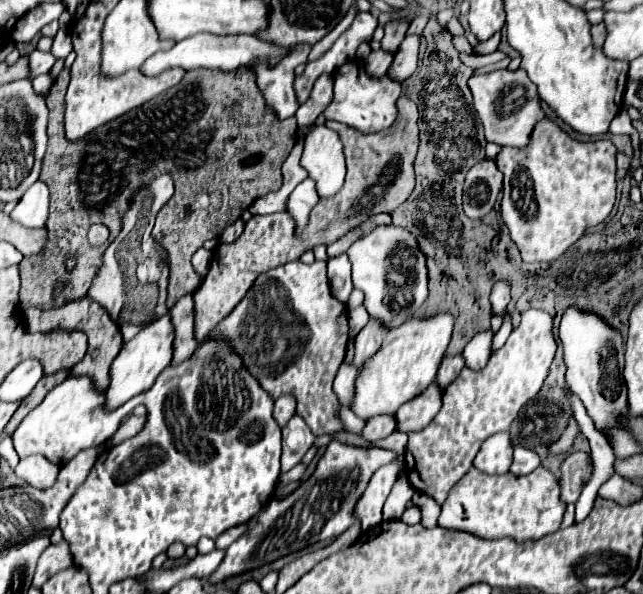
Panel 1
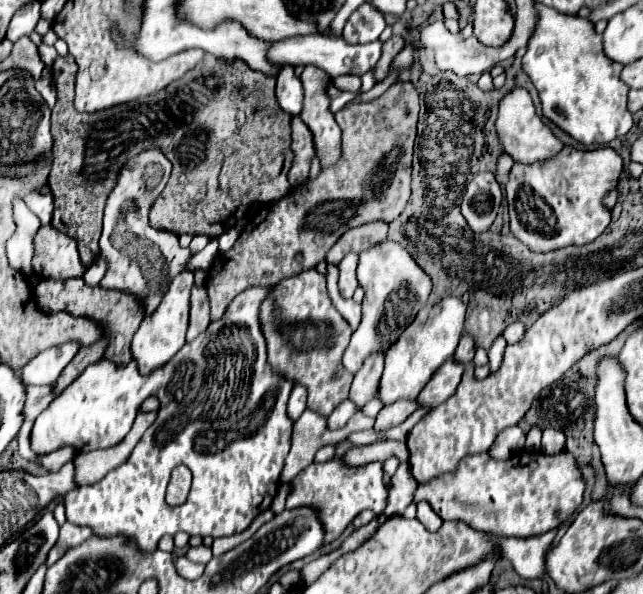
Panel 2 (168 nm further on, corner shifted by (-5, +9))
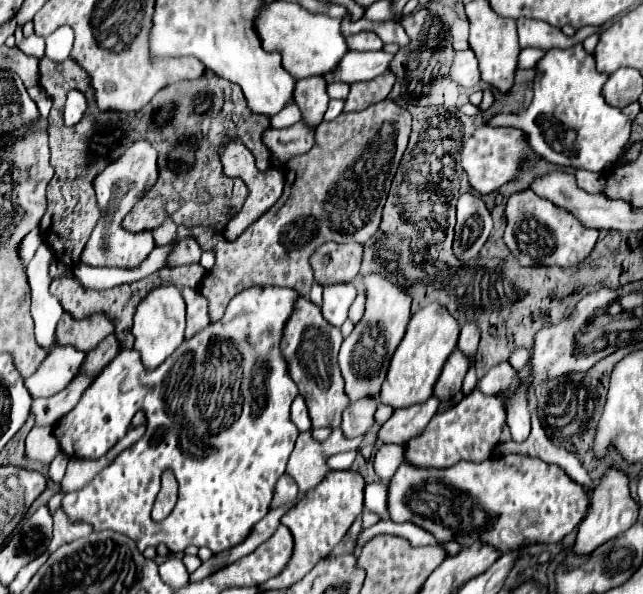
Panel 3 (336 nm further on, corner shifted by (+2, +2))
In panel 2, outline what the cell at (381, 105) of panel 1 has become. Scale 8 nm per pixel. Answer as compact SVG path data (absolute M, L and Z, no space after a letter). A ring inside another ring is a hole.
M338 76L332 82L340 90L348 90L348 92L358 92L360 90L360 76Z

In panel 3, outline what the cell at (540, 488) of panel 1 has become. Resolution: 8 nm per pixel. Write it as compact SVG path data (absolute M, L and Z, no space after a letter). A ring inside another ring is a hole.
M503 455L491 457L483 463L459 461L449 469L417 469L409 463L401 463L393 479L389 481L389 517L395 523L413 521L427 529L437 541L457 541L467 547L473 543L485 543L499 553L509 553L531 543L559 543L571 533L587 515L589 497L585 489L573 481L559 465L541 461L527 455Z

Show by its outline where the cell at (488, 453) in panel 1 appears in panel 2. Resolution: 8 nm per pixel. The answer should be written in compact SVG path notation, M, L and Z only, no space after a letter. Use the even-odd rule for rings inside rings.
M518 426L506 428L506 430L498 436L498 442L492 446L490 456L492 456L492 458L510 458L510 454L512 454L514 450L522 450L522 448L524 448L524 442L526 442L526 434L524 434Z

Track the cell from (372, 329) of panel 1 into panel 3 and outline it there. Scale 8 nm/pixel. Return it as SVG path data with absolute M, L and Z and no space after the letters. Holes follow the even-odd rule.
M363 397L363 401L351 401L343 411L341 429L345 437L357 437L373 425L373 413L377 409L377 397Z

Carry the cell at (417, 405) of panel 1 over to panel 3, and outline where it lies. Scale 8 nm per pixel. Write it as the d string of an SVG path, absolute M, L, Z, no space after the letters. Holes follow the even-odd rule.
M455 349L455 351L451 353L451 357L447 359L439 381L435 383L433 395L439 397L439 401L447 401L447 399L451 399L455 393L459 393L459 391L461 391L461 383L463 383L463 377L465 377L469 365L471 365L471 361L469 361L461 351Z

